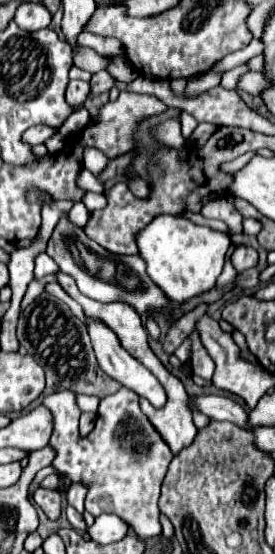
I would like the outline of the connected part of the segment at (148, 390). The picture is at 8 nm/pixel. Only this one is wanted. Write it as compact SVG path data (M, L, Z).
M91 316L85 318L85 326L87 326L87 332L89 332L89 338L91 338L91 344L93 344L93 350L95 350L95 356L97 356L97 362L99 362L101 370L103 370L107 376L119 380L125 388L129 388L129 390L137 392L139 396L147 398L153 406L157 406L157 408L163 406L165 400L167 400L163 386L151 376L151 372L149 372L143 364L139 364L135 358L131 358L131 354L127 354L127 352L123 350L123 346L121 346L121 342L117 340L115 332L113 332L111 328L103 326L97 318L91 318Z

